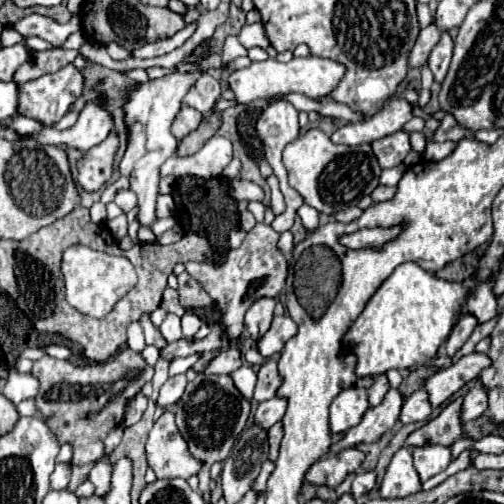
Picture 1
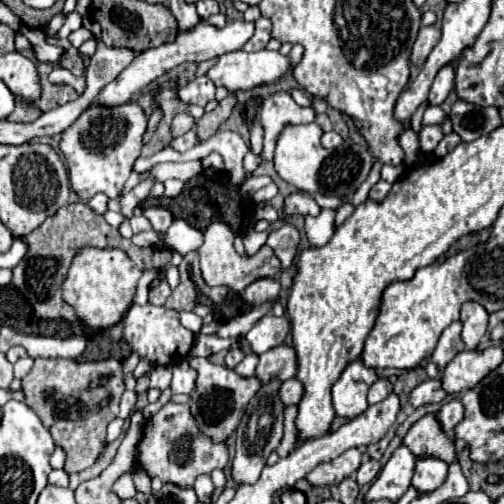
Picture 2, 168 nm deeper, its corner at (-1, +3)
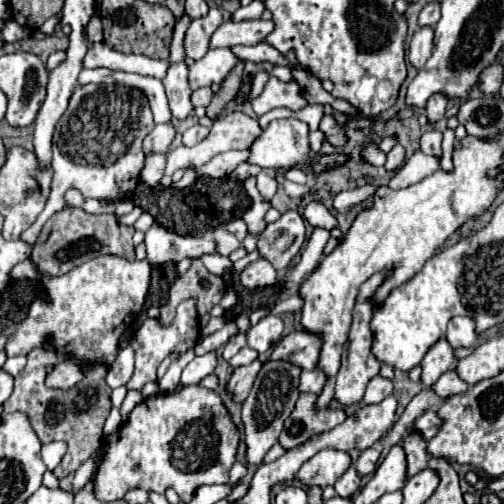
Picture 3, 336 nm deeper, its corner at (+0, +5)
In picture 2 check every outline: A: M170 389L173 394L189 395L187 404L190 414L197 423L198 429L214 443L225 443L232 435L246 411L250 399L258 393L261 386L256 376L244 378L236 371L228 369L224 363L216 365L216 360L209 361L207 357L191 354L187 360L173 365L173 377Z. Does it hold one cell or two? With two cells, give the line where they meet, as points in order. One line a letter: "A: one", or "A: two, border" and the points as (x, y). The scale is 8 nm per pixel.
A: two, border (188, 359), (187, 362), (196, 371), (194, 388), (189, 394)

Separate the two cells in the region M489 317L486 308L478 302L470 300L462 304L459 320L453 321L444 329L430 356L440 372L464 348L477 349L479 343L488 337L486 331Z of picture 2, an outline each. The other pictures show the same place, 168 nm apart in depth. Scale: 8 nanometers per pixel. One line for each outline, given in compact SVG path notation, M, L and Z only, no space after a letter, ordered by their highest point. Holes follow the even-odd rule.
M472 300L462 304L460 318L462 320L462 342L466 350L477 349L479 343L488 337L487 327L490 314L486 308Z
M456 320L441 333L441 337L430 356L430 360L439 367L440 372L446 368L451 359L464 350L462 328L462 320Z

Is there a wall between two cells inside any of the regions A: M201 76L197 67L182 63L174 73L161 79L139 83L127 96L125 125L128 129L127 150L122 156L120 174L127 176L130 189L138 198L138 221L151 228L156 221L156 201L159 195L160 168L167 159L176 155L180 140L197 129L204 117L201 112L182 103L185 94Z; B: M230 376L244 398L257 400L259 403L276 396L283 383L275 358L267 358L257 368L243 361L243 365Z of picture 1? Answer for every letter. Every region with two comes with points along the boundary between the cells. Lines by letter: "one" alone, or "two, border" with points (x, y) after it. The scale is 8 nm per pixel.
A: two, border (183, 104), (175, 115), (170, 127), (171, 133), (179, 141)
B: two, border (257, 368), (255, 383), (252, 398)

